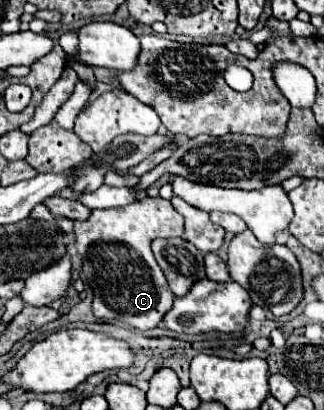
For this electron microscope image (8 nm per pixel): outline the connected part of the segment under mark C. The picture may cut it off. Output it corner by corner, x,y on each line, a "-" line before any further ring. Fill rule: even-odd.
145,197
137,203
117,209
93,209
87,221
75,223
75,237
77,253
83,257
83,273
87,275
91,287
97,287
101,291
93,299
95,317
107,321
121,321
139,331
155,329
163,321
165,313
173,307
175,295
171,295
171,289
163,279
163,271
159,271
159,265
151,255
151,241
157,237
183,237
183,217
173,211
173,205
161,197

